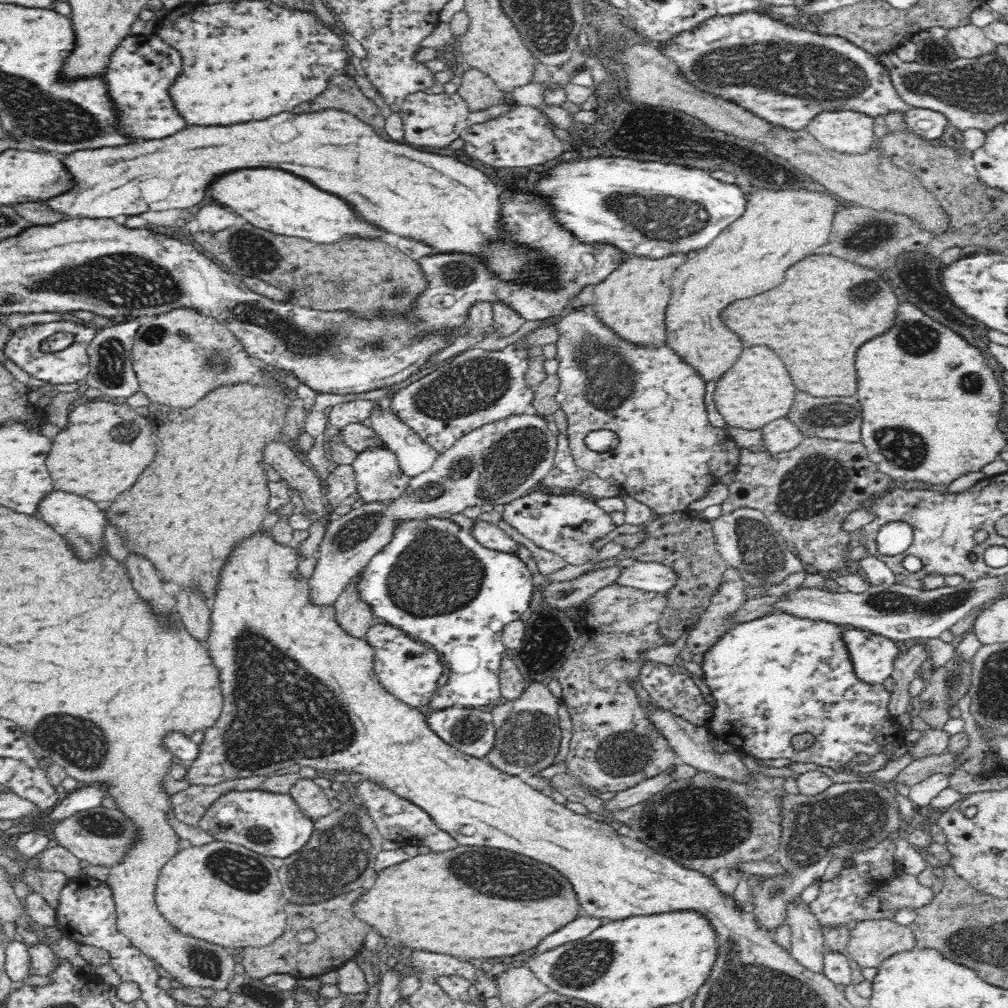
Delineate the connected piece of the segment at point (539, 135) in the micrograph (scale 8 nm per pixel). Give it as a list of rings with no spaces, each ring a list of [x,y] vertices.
[[[511,103],[510,111],[506,114],[468,127],[466,134],[462,136],[462,154],[500,168],[543,164],[567,150],[566,144],[554,134],[552,126],[548,123],[550,121],[546,114],[531,105],[520,106]]]

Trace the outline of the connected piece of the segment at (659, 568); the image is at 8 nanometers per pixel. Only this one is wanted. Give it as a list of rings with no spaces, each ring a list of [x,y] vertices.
[[[636,561],[633,565],[622,568],[622,576],[617,582],[645,591],[666,593],[678,584],[678,571],[660,562]]]

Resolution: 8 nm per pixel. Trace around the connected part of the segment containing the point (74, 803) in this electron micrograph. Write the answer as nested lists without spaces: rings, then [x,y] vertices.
[[[99,784],[73,790],[60,804],[54,806],[48,815],[53,818],[53,822],[58,822],[75,812],[97,807],[107,797],[107,792],[104,790],[105,788]]]

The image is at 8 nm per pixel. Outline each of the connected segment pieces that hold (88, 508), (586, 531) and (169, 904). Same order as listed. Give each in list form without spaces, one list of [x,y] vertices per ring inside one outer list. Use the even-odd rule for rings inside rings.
[[[52,489],[40,500],[38,512],[48,524],[52,524],[52,528],[56,528],[56,532],[60,532],[62,536],[72,536],[74,538],[72,544],[76,544],[76,548],[80,548],[80,552],[96,552],[96,548],[100,548],[100,544],[104,544],[102,536],[102,530],[106,524],[104,514],[88,497],[84,498],[84,496],[76,496],[70,492]]]
[[[539,487],[528,496],[509,502],[500,518],[536,545],[564,557],[568,564],[578,566],[598,554],[593,542],[602,539],[617,527],[610,515],[602,512],[590,497],[577,493],[548,492]]]
[[[222,841],[208,842],[201,846],[185,844],[165,862],[156,884],[158,911],[180,931],[200,937],[226,948],[261,947],[284,935],[287,925],[286,901],[277,869],[269,856],[264,856],[242,845]],[[260,880],[260,888],[250,888],[250,882]]]

